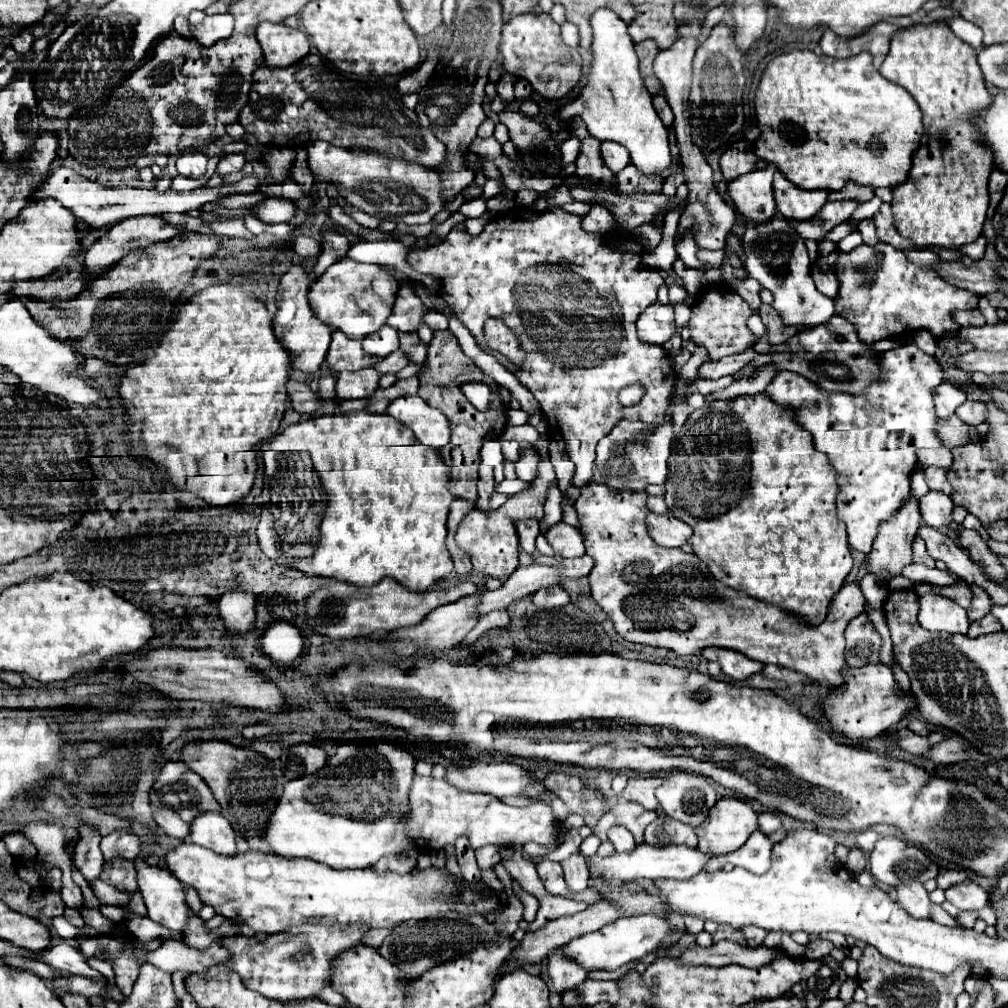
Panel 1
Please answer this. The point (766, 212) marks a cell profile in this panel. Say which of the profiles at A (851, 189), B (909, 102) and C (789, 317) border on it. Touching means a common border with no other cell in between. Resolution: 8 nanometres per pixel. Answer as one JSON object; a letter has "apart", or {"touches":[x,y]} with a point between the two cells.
{"A":"apart","B":{"touches":[753,171]},"C":{"touches":[763,222]}}

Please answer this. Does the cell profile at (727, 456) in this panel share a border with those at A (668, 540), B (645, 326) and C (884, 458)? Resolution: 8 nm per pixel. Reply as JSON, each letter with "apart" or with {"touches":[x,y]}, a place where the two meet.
{"A":{"touches":[684,523]},"B":"apart","C":{"touches":[826,457]}}

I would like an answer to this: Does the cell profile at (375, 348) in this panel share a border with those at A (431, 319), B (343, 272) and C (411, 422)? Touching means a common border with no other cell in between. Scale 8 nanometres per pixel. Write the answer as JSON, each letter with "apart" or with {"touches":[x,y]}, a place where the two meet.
{"A":"apart","B":{"touches":[373,332]},"C":"apart"}

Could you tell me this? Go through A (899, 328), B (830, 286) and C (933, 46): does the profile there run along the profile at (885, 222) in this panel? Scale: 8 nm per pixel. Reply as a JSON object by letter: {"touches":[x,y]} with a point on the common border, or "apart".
{"A":{"touches":[891,245]},"B":"apart","C":{"touches":[897,229]}}

